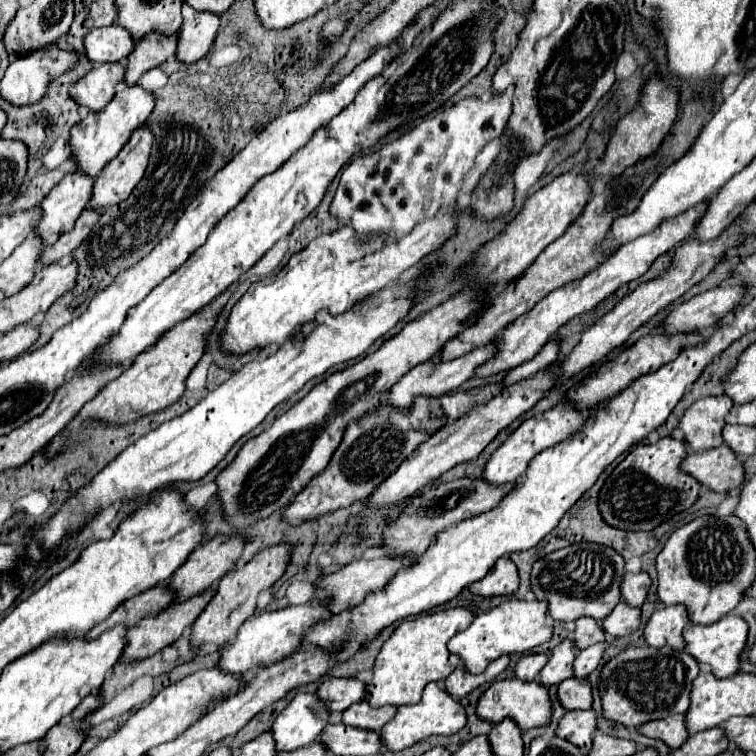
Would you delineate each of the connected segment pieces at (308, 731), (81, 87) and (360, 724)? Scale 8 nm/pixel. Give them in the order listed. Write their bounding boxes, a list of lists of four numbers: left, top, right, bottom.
[[272,692,330,752],[72,60,126,112],[342,700,398,732]]

